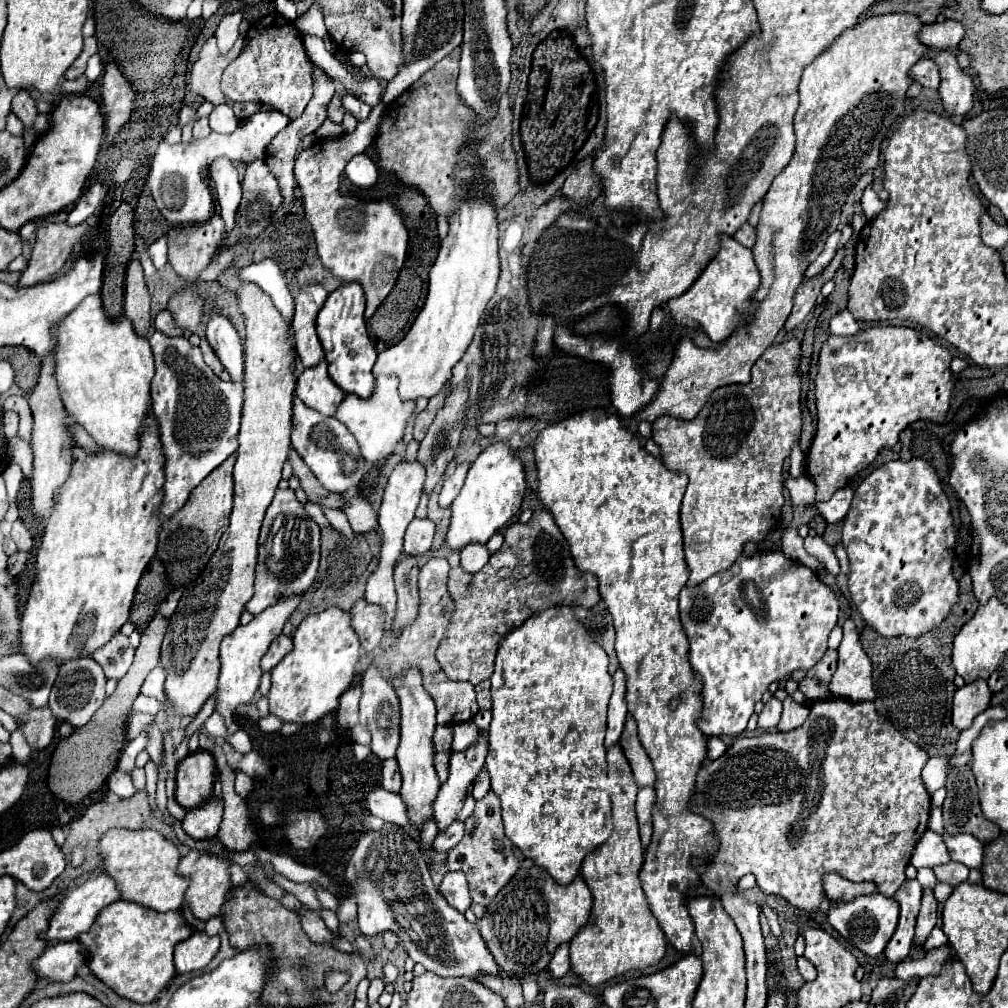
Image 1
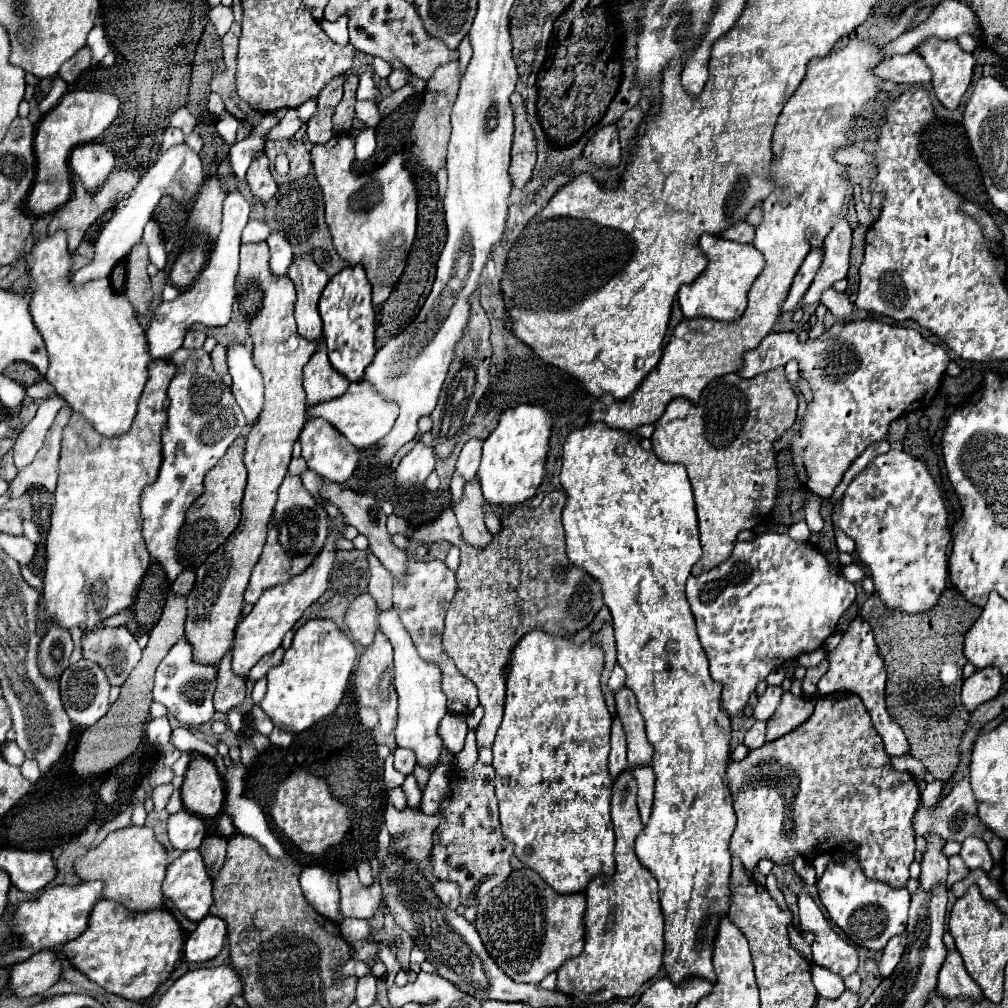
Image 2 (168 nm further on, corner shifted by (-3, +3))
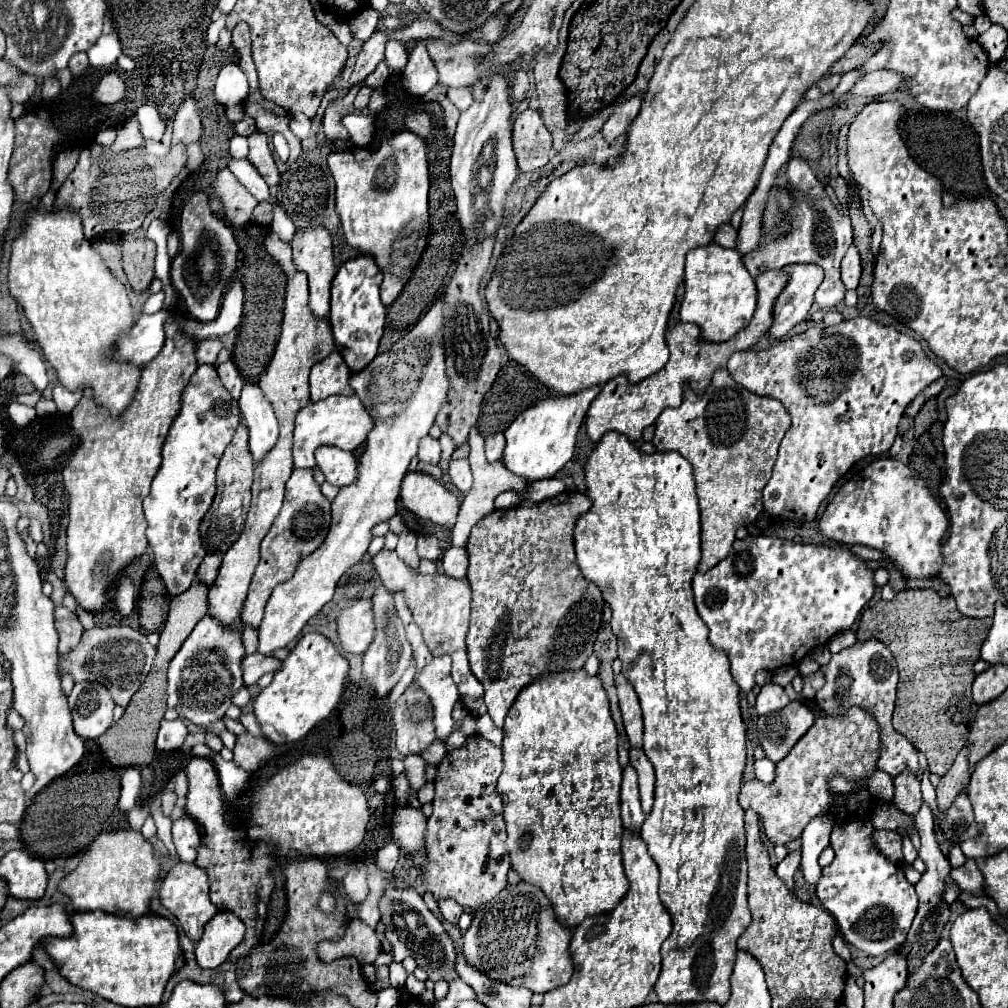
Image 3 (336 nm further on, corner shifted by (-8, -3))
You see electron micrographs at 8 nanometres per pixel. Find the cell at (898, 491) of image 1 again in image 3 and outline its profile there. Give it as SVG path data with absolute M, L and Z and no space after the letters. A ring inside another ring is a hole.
M880 458L880 460L874 460L868 468L864 468L858 476L854 476L838 490L838 494L828 502L826 510L822 512L818 520L818 528L824 536L836 542L864 544L864 546L882 550L892 558L896 566L900 566L908 574L908 578L926 580L926 578L932 578L942 566L940 550L942 550L942 538L948 530L948 518L940 508L938 500L926 488L926 484L920 478L916 478L906 464L894 458Z

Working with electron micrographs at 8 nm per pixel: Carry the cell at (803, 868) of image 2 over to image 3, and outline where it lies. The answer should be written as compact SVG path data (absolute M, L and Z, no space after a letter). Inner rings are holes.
M820 814L820 818L814 818L808 822L808 826L802 832L802 872L804 880L810 886L818 884L822 868L818 866L820 852L830 844L830 832L834 828L834 820L828 818L828 814Z

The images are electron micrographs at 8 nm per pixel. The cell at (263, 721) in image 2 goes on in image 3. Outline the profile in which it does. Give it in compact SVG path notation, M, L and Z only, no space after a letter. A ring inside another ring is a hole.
M240 714L238 720L240 720L240 724L242 724L250 734L254 734L254 736L262 736L262 730L260 730L260 726L258 726L254 714Z

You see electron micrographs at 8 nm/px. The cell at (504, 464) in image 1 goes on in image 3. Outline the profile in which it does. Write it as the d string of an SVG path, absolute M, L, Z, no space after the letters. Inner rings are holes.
M602 386L596 390L582 390L574 396L552 396L536 402L510 424L506 430L506 450L502 462L514 474L526 478L528 482L552 478L574 454L576 434L584 420L586 410L590 408L592 400L600 394Z

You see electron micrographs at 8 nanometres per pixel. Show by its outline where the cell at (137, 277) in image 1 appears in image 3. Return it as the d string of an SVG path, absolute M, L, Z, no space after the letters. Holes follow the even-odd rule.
M148 238L132 240L122 250L122 262L124 272L128 276L128 282L134 292L146 292L152 278L154 278L154 256L156 256L156 244Z

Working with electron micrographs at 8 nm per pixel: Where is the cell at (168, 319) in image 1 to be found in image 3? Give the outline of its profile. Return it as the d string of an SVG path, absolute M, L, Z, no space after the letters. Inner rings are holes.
M204 340L204 342L200 342L198 354L196 354L198 364L214 364L218 354L220 354L220 350L222 350L222 342L220 340Z

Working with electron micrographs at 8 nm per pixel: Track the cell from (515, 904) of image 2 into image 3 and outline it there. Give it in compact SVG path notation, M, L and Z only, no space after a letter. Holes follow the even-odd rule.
M520 882L516 886L504 888L496 898L492 898L492 902L488 902L488 906L476 910L470 928L462 936L462 950L466 962L478 968L480 972L484 972L488 978L496 982L506 982L510 986L524 986L532 992L544 994L552 988L564 986L572 976L574 966L568 952L570 938L572 932L564 924L556 922L550 900L536 886Z

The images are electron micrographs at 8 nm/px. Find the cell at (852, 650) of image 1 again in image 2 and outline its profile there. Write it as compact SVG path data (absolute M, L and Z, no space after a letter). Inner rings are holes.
M855 618L847 632L843 634L839 646L827 654L827 660L829 660L829 670L827 674L819 680L817 684L817 690L821 696L827 696L827 694L833 694L833 692L851 692L851 694L857 694L863 704L867 706L867 712L873 720L873 726L875 730L881 734L883 738L883 744L885 744L885 752L889 756L903 756L909 748L909 742L901 730L899 724L895 724L895 720L887 714L885 710L885 664L881 660L881 656L877 654L877 644L873 640L873 632L871 632L871 626L861 620L861 618Z

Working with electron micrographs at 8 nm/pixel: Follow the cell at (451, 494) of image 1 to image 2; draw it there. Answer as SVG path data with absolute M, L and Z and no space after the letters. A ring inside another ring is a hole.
M473 438L473 440L469 440L469 442L463 446L463 450L461 450L461 454L459 454L457 472L459 472L459 476L461 476L465 482L469 482L471 478L475 478L475 474L477 474L479 460L481 460L481 446L483 446L483 440Z

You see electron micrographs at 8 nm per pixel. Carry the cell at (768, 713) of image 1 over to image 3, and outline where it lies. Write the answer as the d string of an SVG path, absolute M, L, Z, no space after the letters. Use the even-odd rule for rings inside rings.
M768 682L762 686L760 694L756 696L756 710L758 710L758 714L768 714L772 710L784 708L788 702L790 702L790 698L786 696L784 688L774 682Z

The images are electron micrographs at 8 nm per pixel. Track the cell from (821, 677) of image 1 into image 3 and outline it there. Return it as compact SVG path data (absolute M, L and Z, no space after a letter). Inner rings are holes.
M818 670L814 674L804 676L804 688L802 688L802 696L804 698L814 698L814 694L824 686L824 674Z

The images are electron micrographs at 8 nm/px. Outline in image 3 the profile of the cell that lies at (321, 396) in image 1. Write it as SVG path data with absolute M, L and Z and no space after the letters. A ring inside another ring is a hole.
M332 352L328 358L312 366L310 372L310 400L318 402L334 394L342 396L352 396L354 390L348 382L350 370L346 362L342 360L340 352Z

